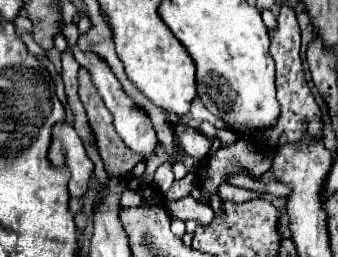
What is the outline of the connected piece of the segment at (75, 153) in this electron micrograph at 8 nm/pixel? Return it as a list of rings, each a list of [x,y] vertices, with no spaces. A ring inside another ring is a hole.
[[[70,123],[54,127],[54,137],[48,157],[56,167],[66,165],[70,169],[72,177],[68,183],[68,191],[72,197],[82,197],[88,191],[94,163],[88,159],[82,139],[76,135]]]

